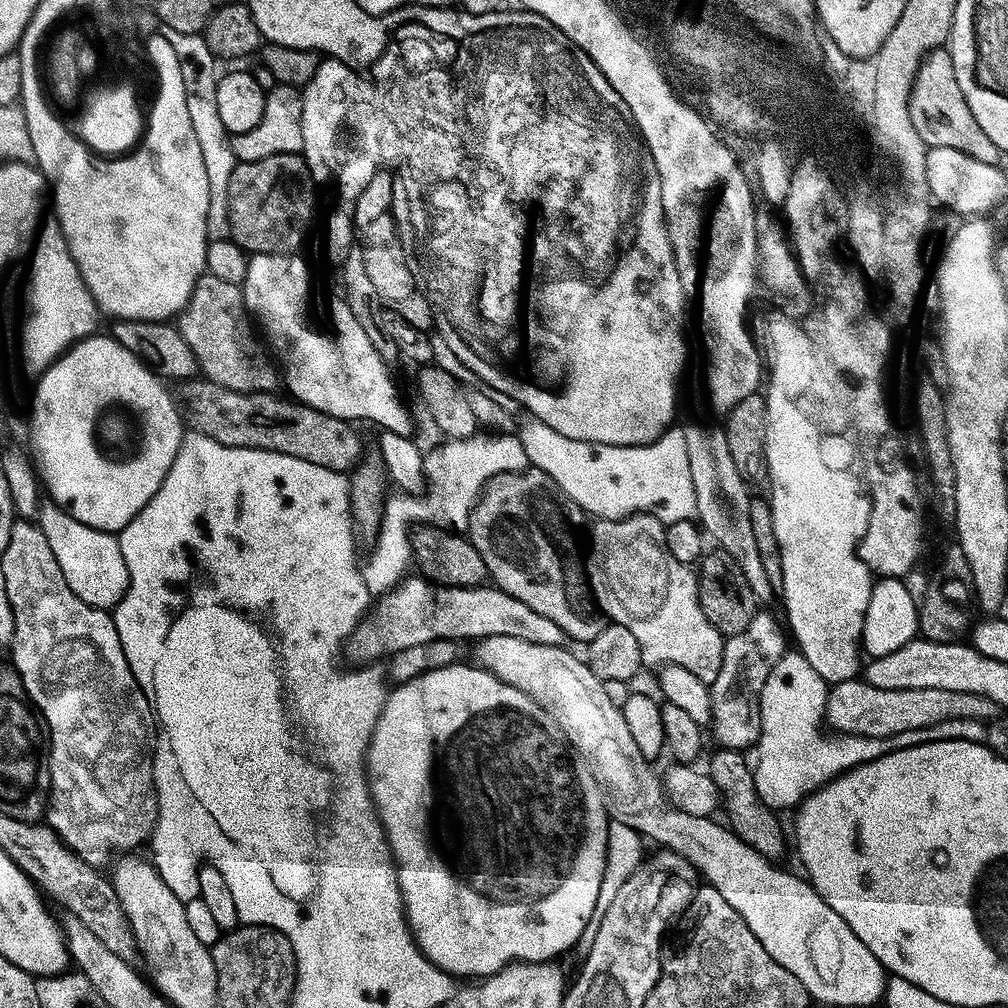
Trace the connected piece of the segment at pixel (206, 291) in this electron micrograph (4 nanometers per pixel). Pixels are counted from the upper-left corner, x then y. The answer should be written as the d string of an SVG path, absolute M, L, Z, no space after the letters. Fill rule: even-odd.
M211 274L205 275L197 285L197 292L188 308L180 314L178 327L182 338L190 342L190 348L200 362L203 379L242 392L275 393L281 387L281 373L277 365L276 368L272 365L272 360L264 349L265 341L258 335L257 325L244 300L241 285L222 282L222 278Z

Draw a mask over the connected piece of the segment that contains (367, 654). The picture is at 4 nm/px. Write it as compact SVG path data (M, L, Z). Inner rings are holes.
M421 576L405 577L396 585L383 593L365 617L351 631L343 641L342 654L348 661L356 666L366 666L375 663L376 659L391 656L401 652L407 647L418 646L419 643L440 640L465 641L466 638L479 640L488 635L512 636L526 642L540 645L562 646L566 637L550 618L535 613L530 606L523 605L518 598L509 594L507 589L497 588L490 584L476 585L474 587L446 587L435 585Z

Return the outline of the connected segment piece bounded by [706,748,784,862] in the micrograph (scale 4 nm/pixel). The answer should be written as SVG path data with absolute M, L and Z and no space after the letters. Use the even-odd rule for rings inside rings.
M720 748L712 756L712 761L706 765L706 771L711 776L712 781L720 787L722 795L722 808L723 811L728 811L727 823L730 825L733 832L748 845L751 851L762 854L767 860L773 862L779 861L779 856L784 852L784 832L780 829L780 824L776 821L777 813L773 809L764 805L760 800L760 795L756 793L756 777L753 769L744 760L740 760L741 753L731 748Z

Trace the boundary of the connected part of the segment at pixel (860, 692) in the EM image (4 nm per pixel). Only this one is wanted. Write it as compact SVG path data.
M863 682L834 684L828 688L828 703L824 706L826 724L833 733L844 736L869 736L883 741L884 736L903 737L905 732L919 733L923 728L936 728L947 720L982 720L991 722L997 719L1000 708L990 698L982 694L962 694L958 690L878 690Z

